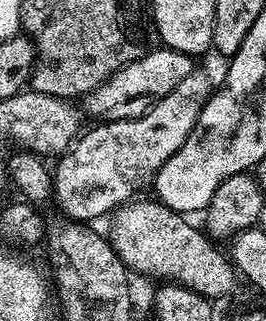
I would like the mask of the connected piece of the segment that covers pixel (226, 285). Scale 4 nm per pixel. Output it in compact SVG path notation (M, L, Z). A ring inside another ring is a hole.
M130 200L117 208L109 220L107 237L126 269L157 276L186 286L208 298L229 293L237 281L230 259L215 248L216 243L200 228L195 228L180 211L167 208L159 200Z

